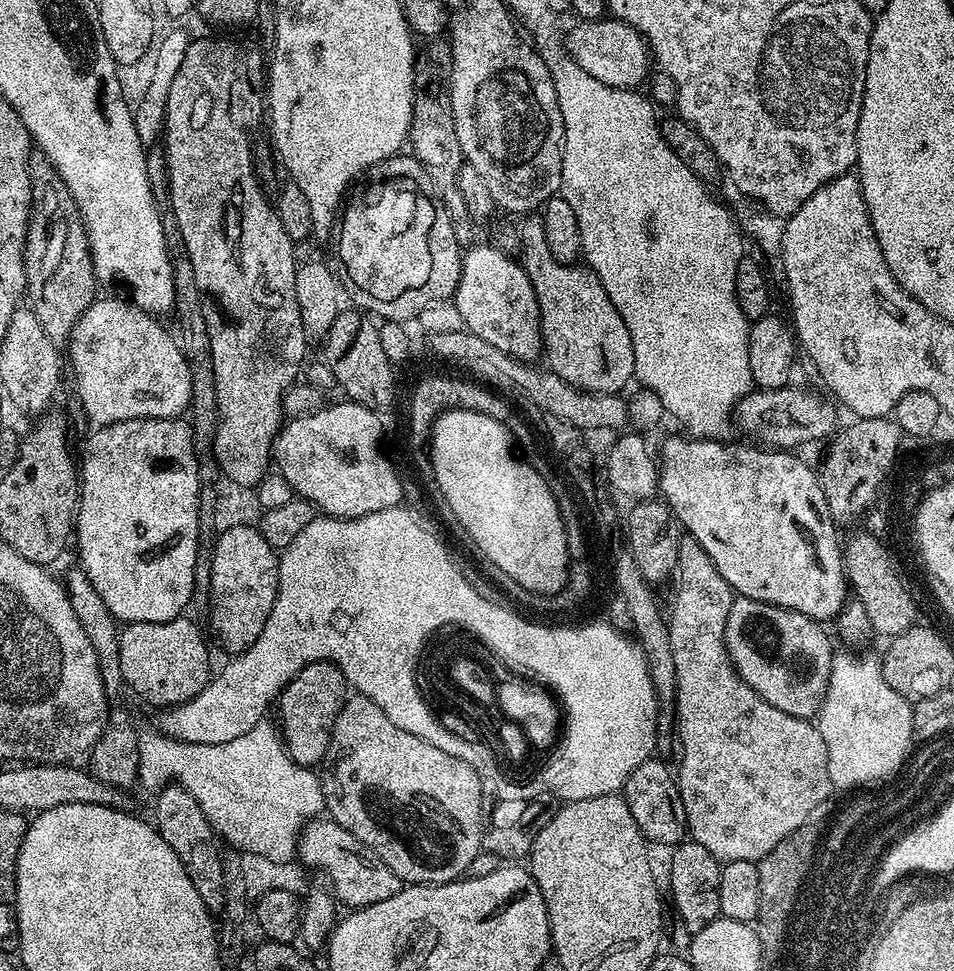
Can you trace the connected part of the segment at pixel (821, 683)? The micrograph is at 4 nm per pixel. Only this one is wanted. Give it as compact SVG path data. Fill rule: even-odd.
M736 596L730 606L730 614L726 614L724 641L733 666L757 694L766 698L770 706L778 706L778 710L786 714L807 720L819 713L830 682L834 647L832 648L831 642L828 641L824 628L825 625L821 621L811 620L801 612L767 604L749 596Z

